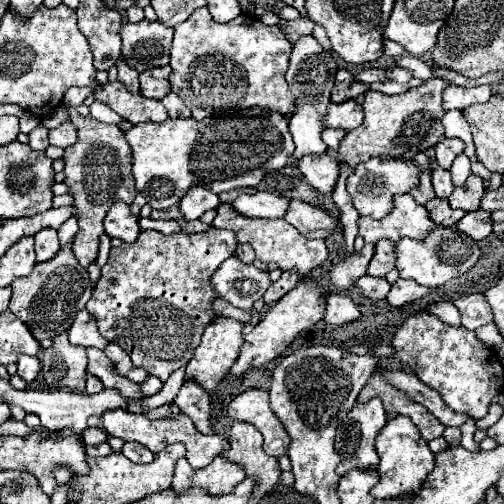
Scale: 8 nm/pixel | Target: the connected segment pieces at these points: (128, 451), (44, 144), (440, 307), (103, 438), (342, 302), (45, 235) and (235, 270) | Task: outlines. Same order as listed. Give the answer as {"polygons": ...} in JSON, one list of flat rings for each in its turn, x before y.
{"polygons":[[[124,442,124,448,122,448,122,454,136,462,136,464,148,464,154,460,154,454,148,452,148,448,144,448,142,444,136,444,136,442]],[[36,126,30,134,28,134,28,138,30,138,30,148,34,148,34,150,46,150,50,144,48,144,48,128,44,128,44,126]],[[436,302,426,308,426,312,432,312,440,320,446,320,448,324,460,324,460,314,450,302]],[[86,428,84,434,84,444,102,444,102,442,108,442,108,434,102,430,102,428]],[[330,294,328,296,326,316,324,316,326,324,342,326,342,324,348,324,352,320,358,320,360,316,362,314,360,314,358,306,348,296,340,296,340,294]],[[44,228,40,230,36,236,34,236,34,250,36,250,36,260,38,262,44,262,44,260,50,260,54,258,58,252,60,252,60,240,58,240,58,234,56,230,52,228]],[[230,256,212,276,212,286,218,296,236,308,252,308,256,300,270,288,270,276,258,270,254,264,244,264,236,256]]]}

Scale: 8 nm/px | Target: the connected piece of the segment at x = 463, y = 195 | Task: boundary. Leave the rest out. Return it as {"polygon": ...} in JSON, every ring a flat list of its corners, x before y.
{"polygon":[[470,176,464,186,454,188,452,196,448,198,452,208,460,208,464,212,474,212,480,208,480,200,484,196,484,182,480,176]]}

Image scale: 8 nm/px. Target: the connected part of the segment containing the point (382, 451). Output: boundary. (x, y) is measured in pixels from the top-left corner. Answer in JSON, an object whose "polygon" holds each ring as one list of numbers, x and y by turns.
{"polygon":[[396,416,386,422,386,426,380,430,376,438,376,452,380,458,378,474,380,482,372,488,372,496,376,500,388,500,388,498,402,498,402,496,416,496,422,488,424,476,434,468,434,454,428,448,428,442,418,436,412,420,404,416]]}

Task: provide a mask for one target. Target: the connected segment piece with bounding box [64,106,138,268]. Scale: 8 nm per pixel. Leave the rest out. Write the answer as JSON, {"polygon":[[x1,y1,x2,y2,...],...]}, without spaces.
{"polygon":[[66,106,66,110,70,116,70,122,78,130,76,144,66,148,66,154,64,154,66,184,70,188,70,194,76,200,74,208,78,210,78,226,80,226,72,250,74,250,74,256,78,258,80,266,88,268,98,256,100,236,104,234,102,220,104,220,108,208,116,200,132,204,134,196,138,194,136,186,134,186,134,176,132,176,132,148,126,142,124,132,118,126,98,122,92,116,80,116,76,112,76,108]]}

